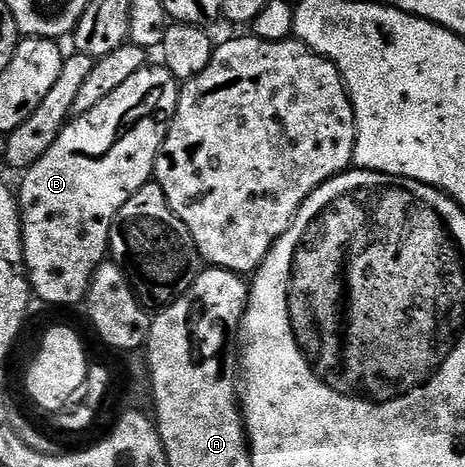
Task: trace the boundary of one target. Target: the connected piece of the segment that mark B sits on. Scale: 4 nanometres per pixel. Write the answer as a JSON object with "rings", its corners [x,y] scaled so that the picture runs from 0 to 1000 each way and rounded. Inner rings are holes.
{"rings":[[[318,141],[295,150],[234,210],[217,210],[200,236],[146,255],[114,313],[47,370],[49,396],[37,403],[37,426],[49,480],[49,563],[58,567],[58,602],[82,640],[86,634],[101,651],[176,653],[185,645],[196,589],[232,555],[234,501],[252,450],[327,383],[333,340],[376,248],[387,195],[387,173],[359,146]]]}

